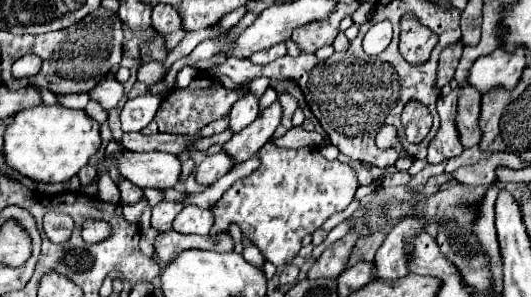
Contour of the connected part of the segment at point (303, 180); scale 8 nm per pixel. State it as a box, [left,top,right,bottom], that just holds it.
[209,142,359,266]

